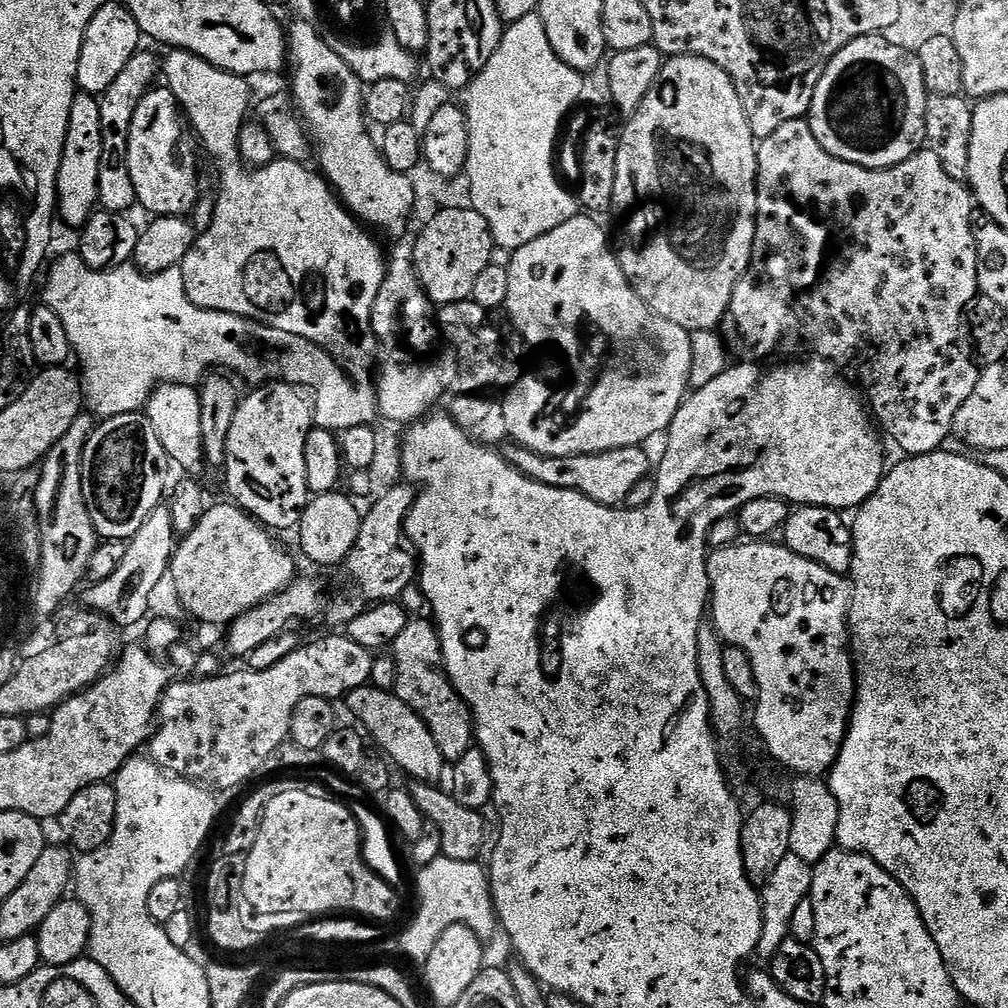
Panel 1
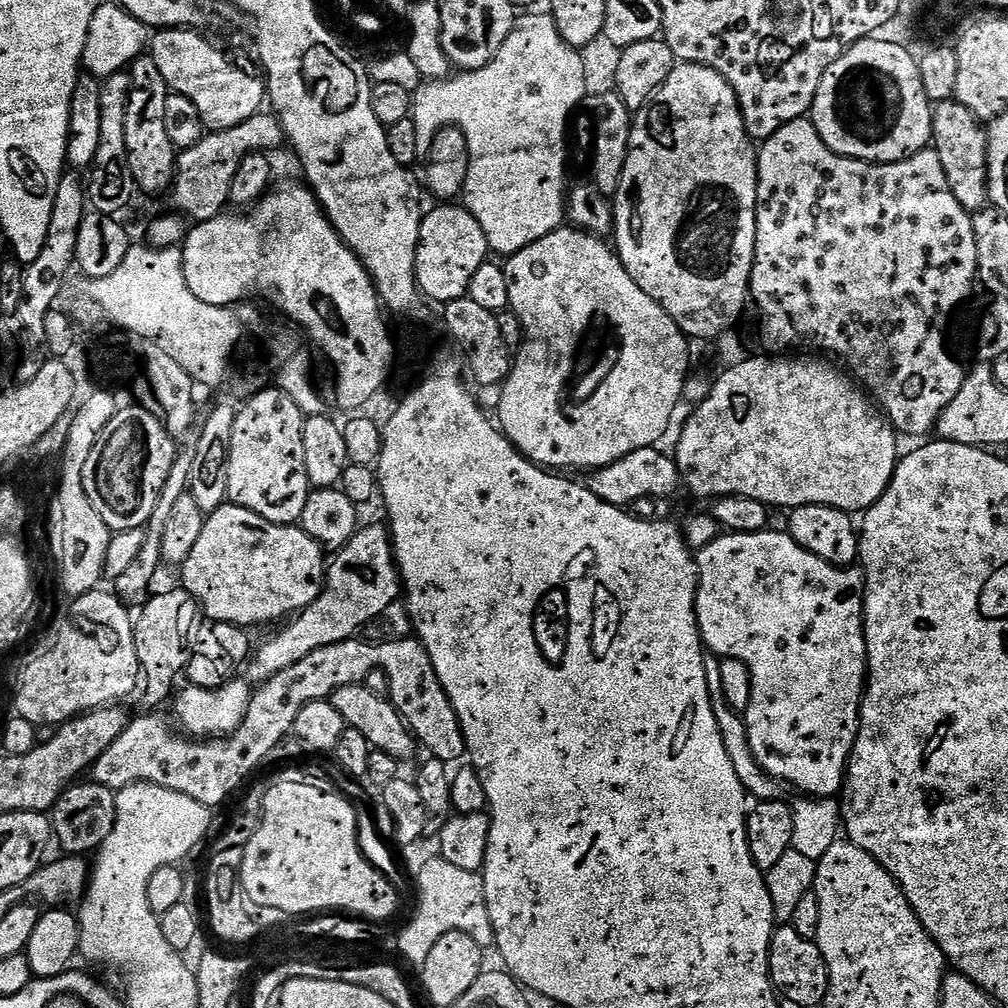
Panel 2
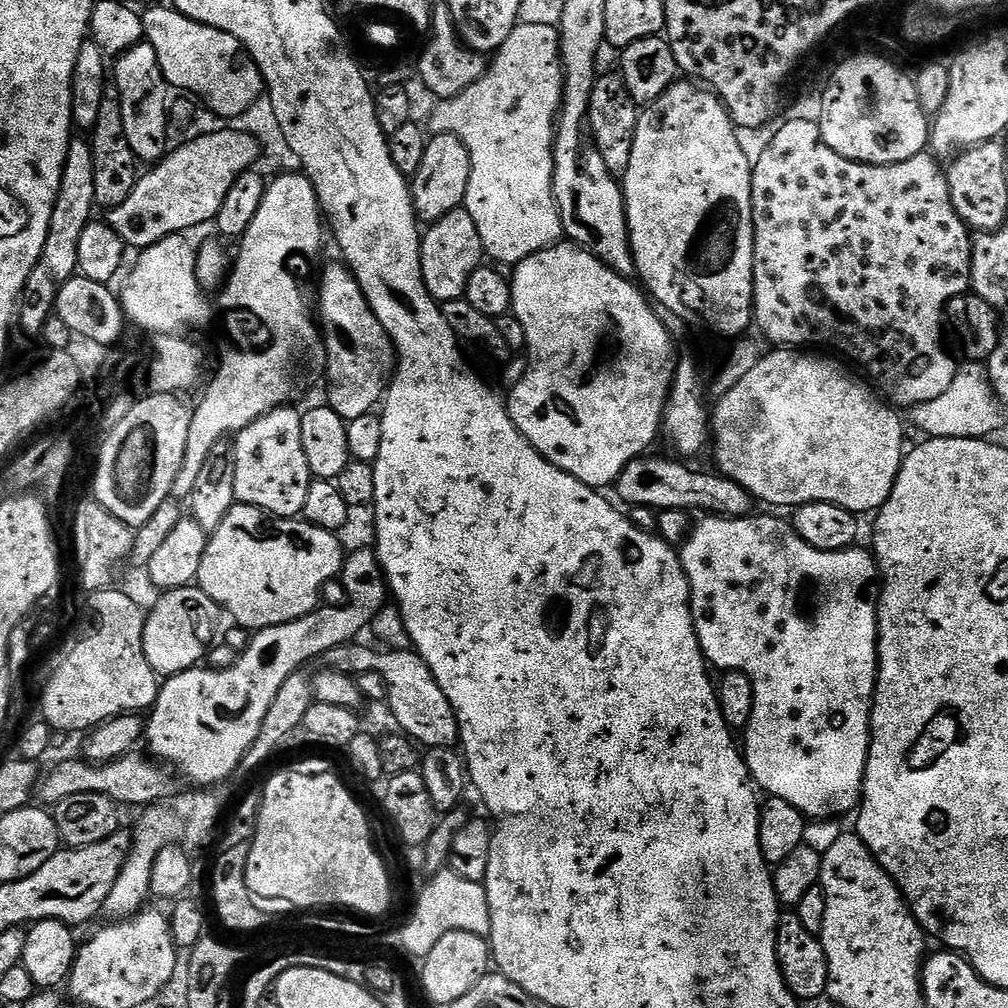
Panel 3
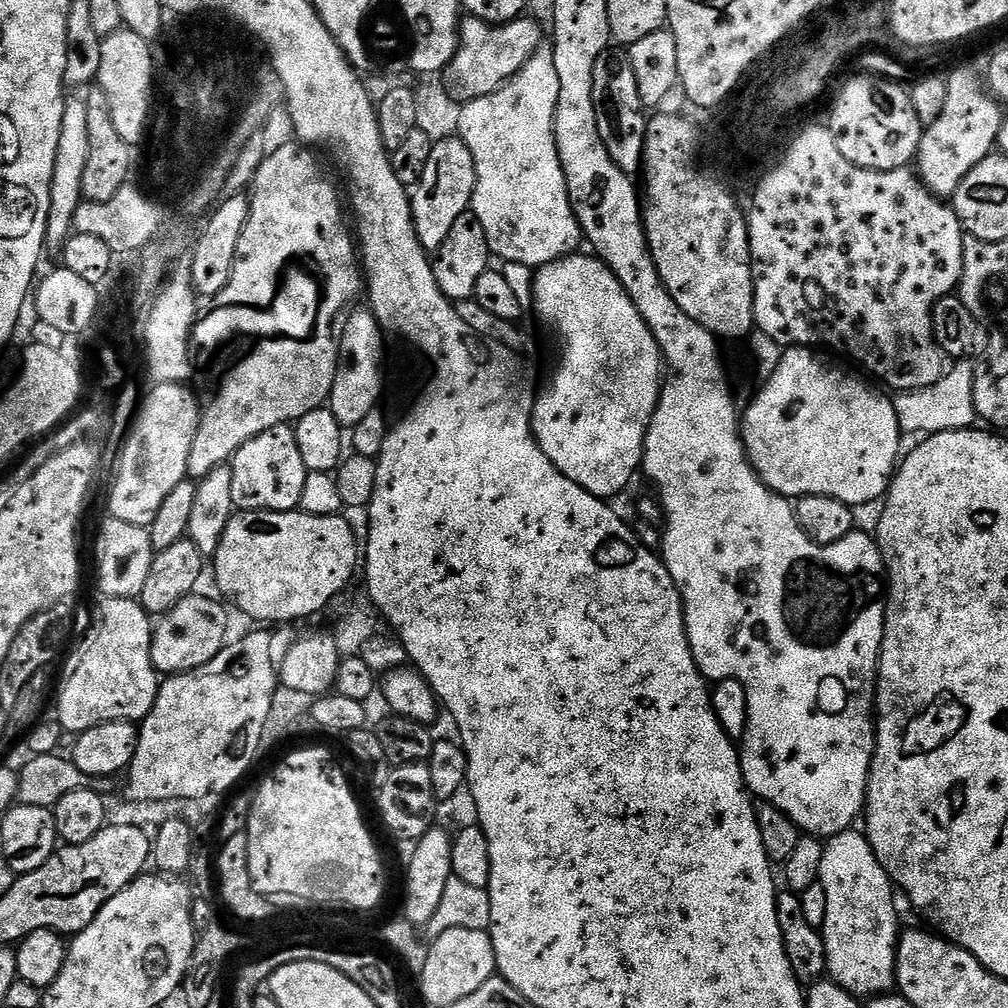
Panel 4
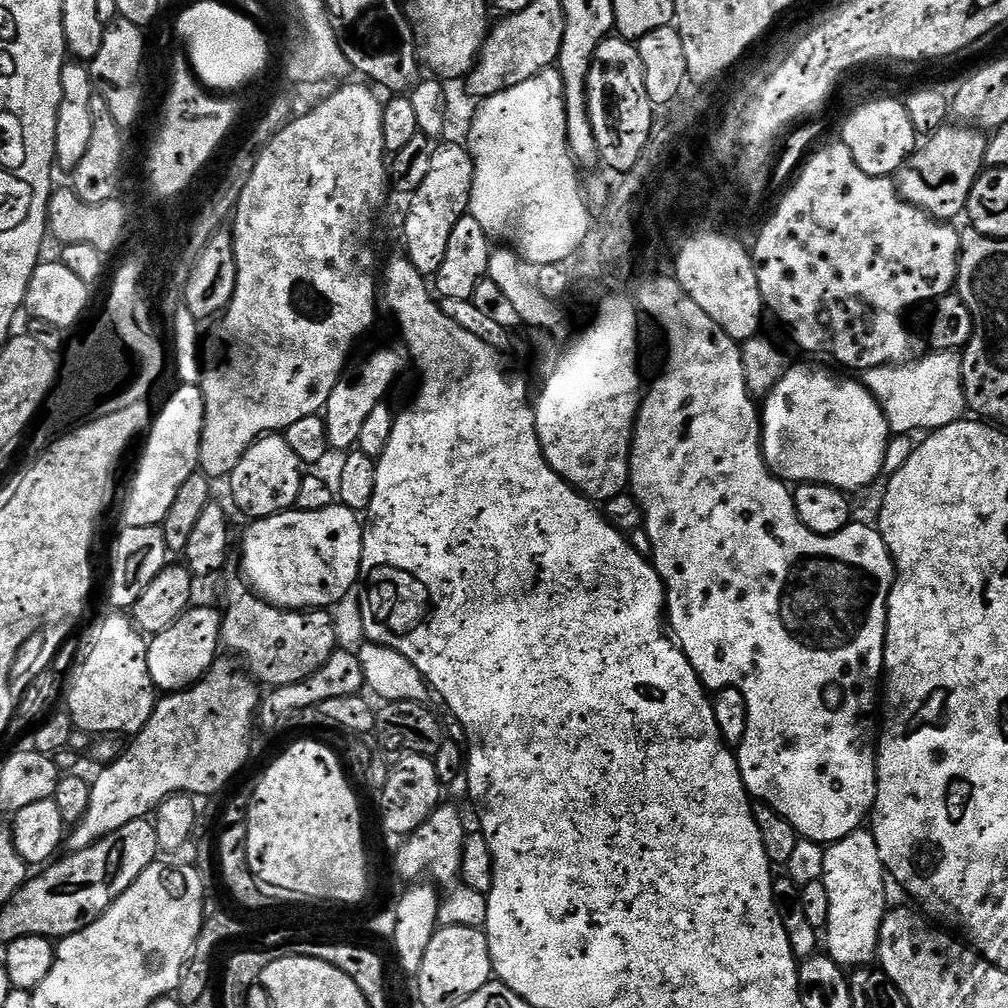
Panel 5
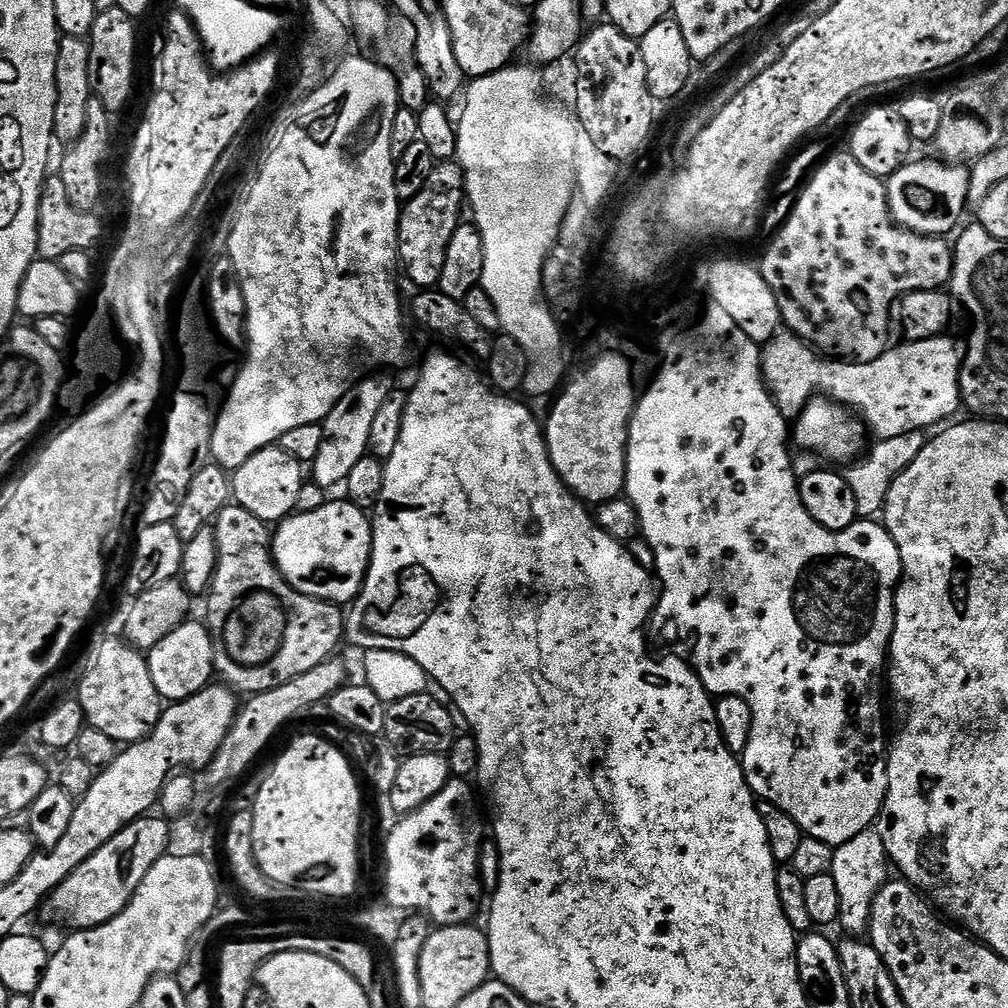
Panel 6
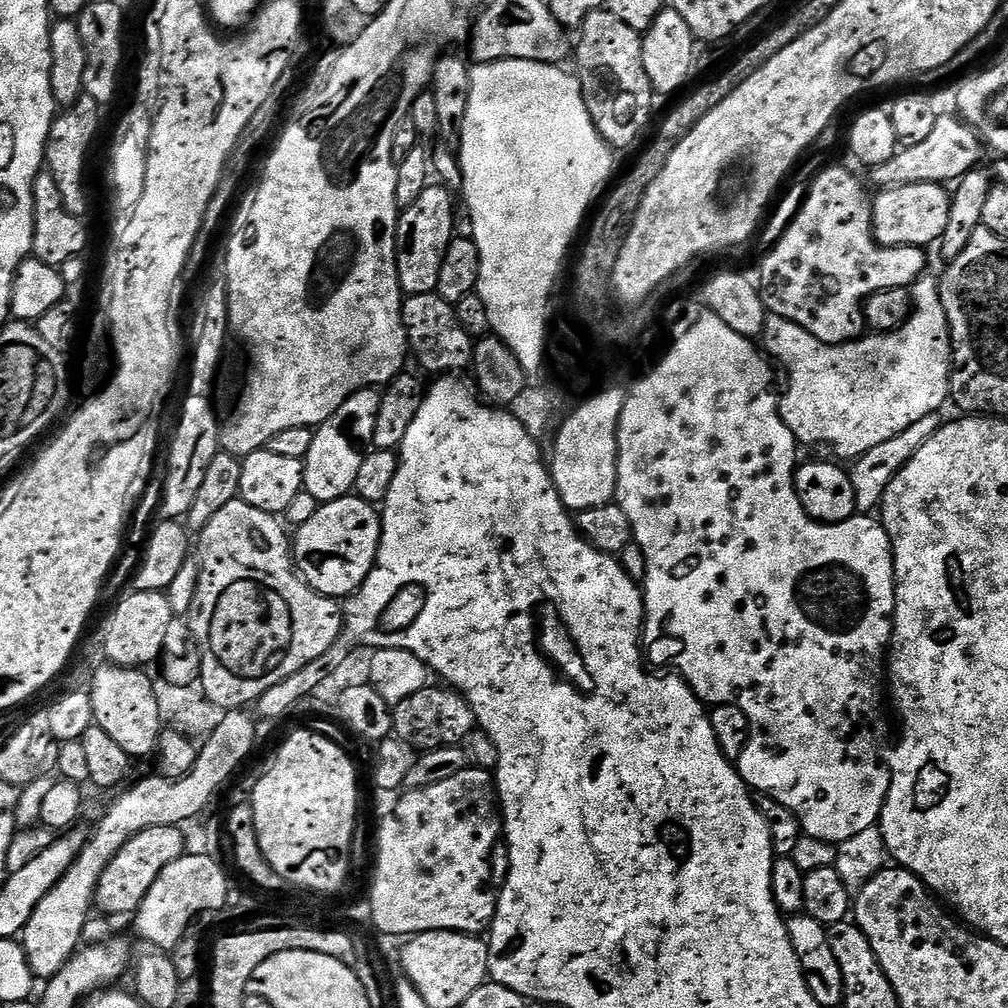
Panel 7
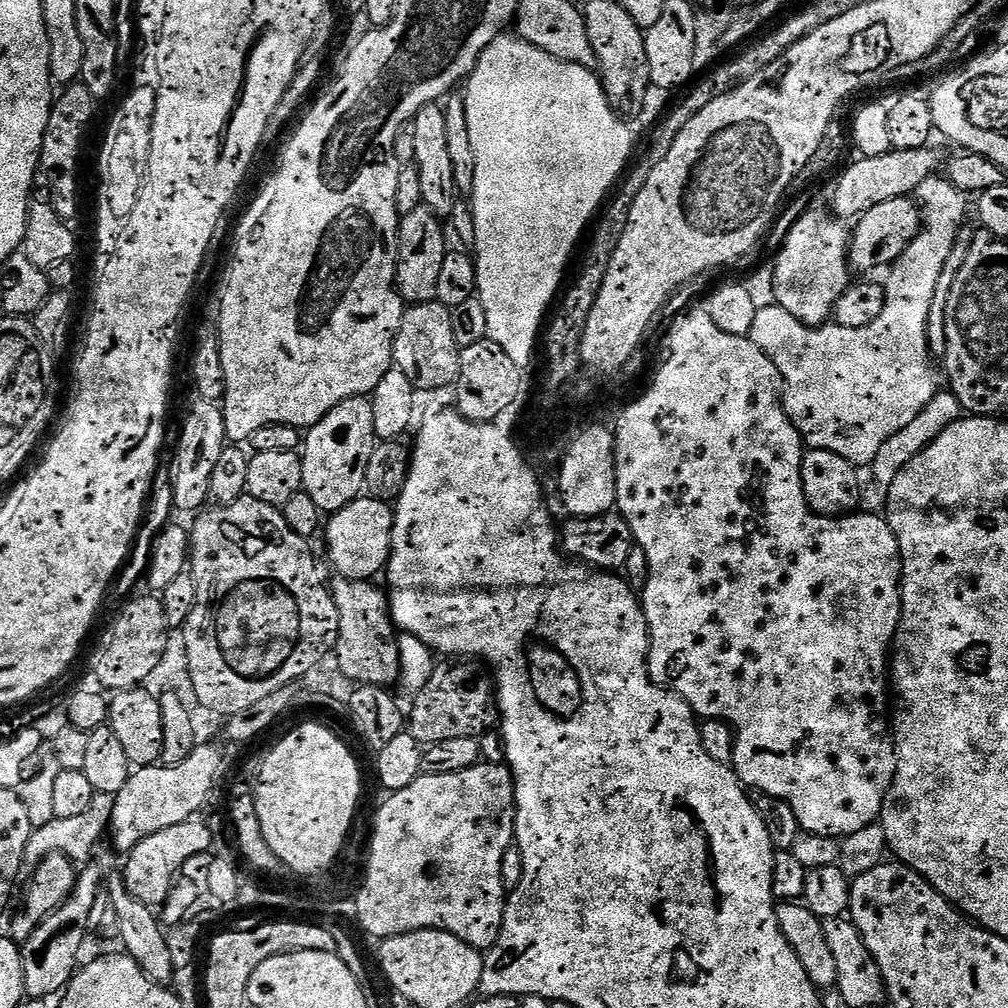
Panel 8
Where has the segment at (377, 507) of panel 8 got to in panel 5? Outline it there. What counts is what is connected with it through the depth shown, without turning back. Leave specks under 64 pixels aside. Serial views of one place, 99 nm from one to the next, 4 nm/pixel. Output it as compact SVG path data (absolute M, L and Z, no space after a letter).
M334 502L326 510L318 510L317 512L301 512L299 510L279 512L270 518L253 520L247 526L249 528L244 532L244 541L240 544L240 564L244 567L244 573L242 573L242 576L248 587L251 588L261 600L268 601L272 607L287 608L289 610L328 610L331 609L331 604L338 603L352 587L354 587L353 589L357 587L360 579L360 563L362 562L364 524L357 513L350 511L349 508L345 508L343 504Z

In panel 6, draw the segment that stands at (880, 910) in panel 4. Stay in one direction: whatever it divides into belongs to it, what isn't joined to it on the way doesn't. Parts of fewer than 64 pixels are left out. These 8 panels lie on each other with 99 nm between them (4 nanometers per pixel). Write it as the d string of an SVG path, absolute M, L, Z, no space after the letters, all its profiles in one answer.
M869 830L867 832L863 832L862 834L858 834L858 838L850 838L850 842L846 842L842 847L835 849L832 854L832 870L830 875L834 878L834 886L838 886L838 906L840 907L840 919L838 921L839 927L844 927L849 937L852 938L860 938L867 933L868 923L872 921L872 903L874 902L874 898L878 893L880 893L881 888L884 887L885 884L889 883L890 876L888 876L888 868L890 872L890 861L888 859L888 855L886 855L886 846L882 842L882 838L880 837L880 833L875 830Z

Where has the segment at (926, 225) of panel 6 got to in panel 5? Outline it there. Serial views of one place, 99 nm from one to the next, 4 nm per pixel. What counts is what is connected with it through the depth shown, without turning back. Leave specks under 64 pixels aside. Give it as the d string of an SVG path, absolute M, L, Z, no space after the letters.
M942 127L927 137L894 177L894 183L906 202L945 222L965 215L970 190L986 168L984 159L989 142L989 137L979 128L952 127Z

